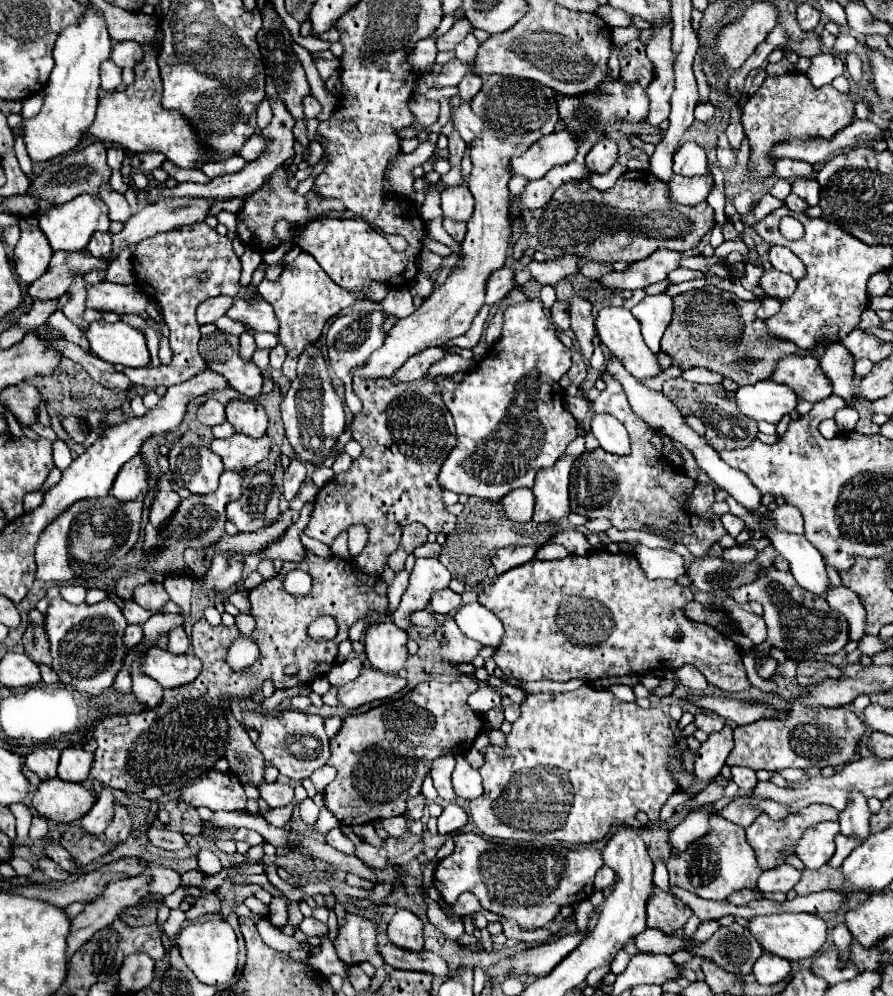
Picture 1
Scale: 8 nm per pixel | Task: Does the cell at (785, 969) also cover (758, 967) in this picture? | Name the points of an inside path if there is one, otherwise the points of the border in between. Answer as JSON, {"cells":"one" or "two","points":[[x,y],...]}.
{"cells":"one","points":[[771,964]]}

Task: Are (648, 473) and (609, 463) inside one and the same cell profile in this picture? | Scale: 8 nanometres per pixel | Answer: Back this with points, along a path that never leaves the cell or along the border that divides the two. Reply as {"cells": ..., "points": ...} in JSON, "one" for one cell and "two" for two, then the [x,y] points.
{"cells":"one","points":[[628,468]]}

